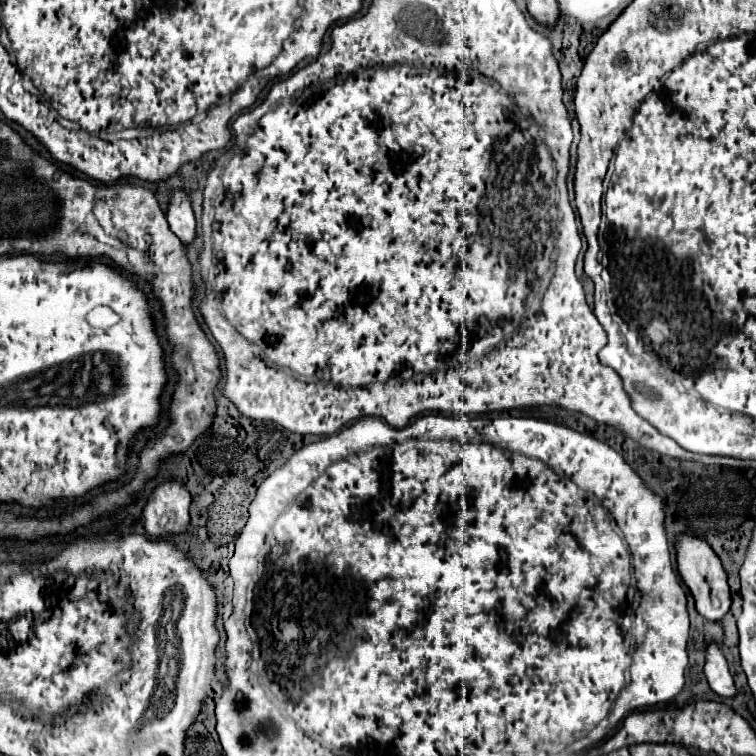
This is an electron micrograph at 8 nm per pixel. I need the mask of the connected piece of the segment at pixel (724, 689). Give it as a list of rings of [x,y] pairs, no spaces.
[[[716,644],[708,646],[708,656],[706,656],[706,666],[704,666],[704,674],[708,678],[710,688],[722,696],[722,698],[734,698],[738,694],[732,674],[728,670],[728,664],[720,652],[720,648]]]

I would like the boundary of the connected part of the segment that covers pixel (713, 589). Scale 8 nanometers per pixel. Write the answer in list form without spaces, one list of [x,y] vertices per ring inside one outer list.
[[[682,538],[682,542],[676,544],[676,550],[678,550],[678,572],[696,600],[696,610],[706,620],[724,618],[726,612],[730,610],[730,588],[726,582],[726,572],[718,562],[718,556],[710,550],[710,546],[706,546],[706,542],[698,542],[698,538]]]

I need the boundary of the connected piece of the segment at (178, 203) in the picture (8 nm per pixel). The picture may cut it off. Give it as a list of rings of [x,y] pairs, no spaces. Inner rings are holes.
[[[178,188],[178,190],[170,190],[168,194],[168,212],[166,212],[170,230],[184,242],[190,244],[194,240],[194,232],[196,232],[196,220],[194,220],[194,212],[190,206],[190,196]]]

